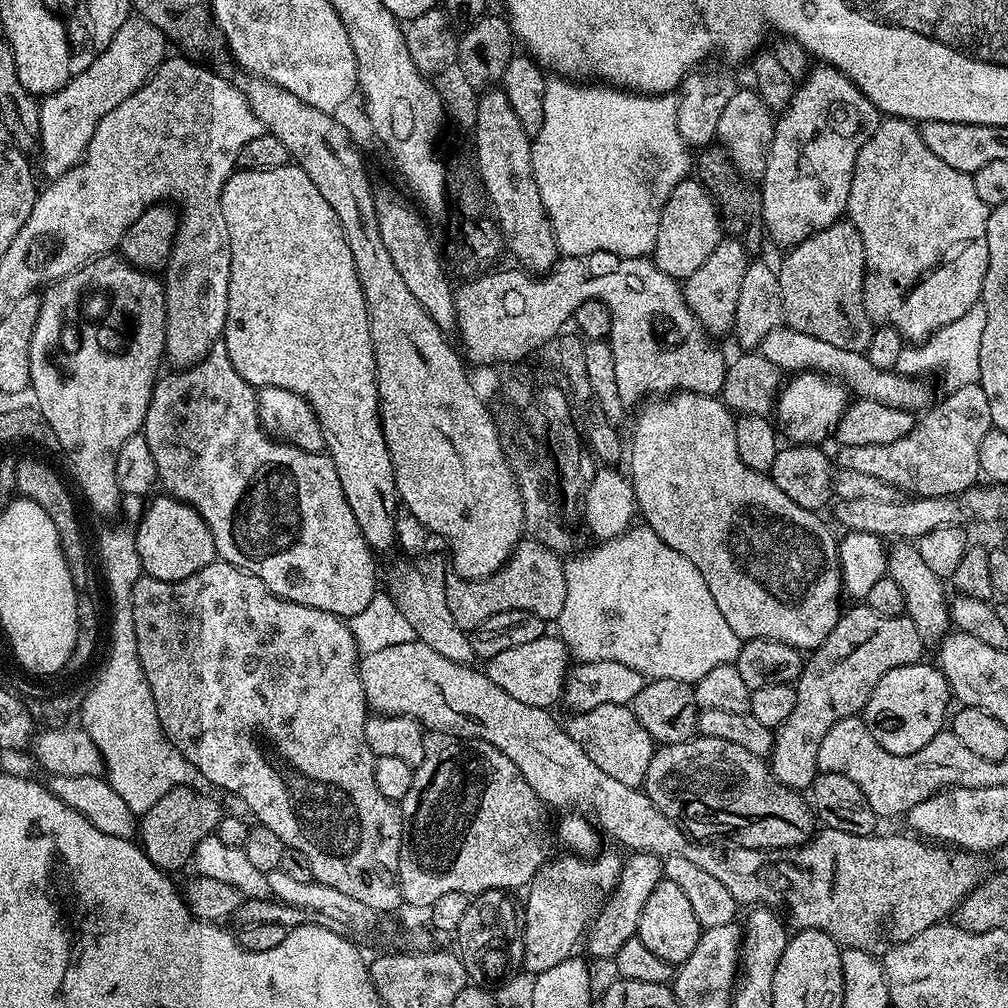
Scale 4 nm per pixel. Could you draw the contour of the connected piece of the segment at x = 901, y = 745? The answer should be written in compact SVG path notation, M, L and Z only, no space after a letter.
M917 662L910 666L898 666L874 686L874 694L870 694L870 702L866 702L862 719L874 734L874 742L882 746L882 750L890 750L890 754L905 756L914 754L914 750L922 750L930 738L934 738L944 727L950 716L950 707L954 697L944 673L935 663Z

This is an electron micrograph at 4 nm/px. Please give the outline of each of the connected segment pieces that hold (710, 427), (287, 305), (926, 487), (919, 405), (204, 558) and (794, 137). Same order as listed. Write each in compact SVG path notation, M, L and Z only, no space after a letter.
M679 391L665 395L663 398L649 399L640 410L641 412L636 416L636 425L632 428L632 444L630 440L630 451L626 456L626 464L628 460L629 469L627 468L627 471L630 473L632 489L636 495L636 507L643 523L652 528L654 534L662 542L673 547L698 568L699 573L706 580L707 589L710 590L715 605L722 610L727 625L740 636L742 641L766 638L767 640L786 642L792 648L801 650L814 650L819 644L826 642L830 630L834 630L834 626L840 621L842 615L842 607L840 608L842 585L838 536L824 525L823 515L798 506L798 502L790 502L790 498L786 498L786 494L782 494L782 490L778 490L778 486L774 486L771 475L755 472L746 466L745 462L742 462L738 456L735 442L737 417L731 408L724 405L723 399L719 395L703 396L697 392Z
M289 163L278 170L246 170L241 168L222 186L220 198L222 218L228 235L230 246L230 282L228 283L228 305L226 306L226 322L222 337L230 362L246 382L259 390L267 386L282 386L282 390L290 390L302 398L314 410L318 422L322 426L326 455L338 470L338 482L342 482L342 494L346 494L346 502L350 502L350 511L354 513L354 522L358 522L358 530L366 538L373 553L388 552L398 543L396 534L396 513L398 497L394 482L394 466L390 458L390 450L386 446L384 427L380 421L380 399L376 385L376 359L374 358L374 342L370 338L370 318L366 310L366 298L362 298L362 286L358 286L358 270L354 270L354 258L350 254L350 246L346 246L346 238L342 238L342 226L338 226L338 218L334 218L334 210L322 198L318 186L310 182L306 170Z
M976 382L951 389L947 395L945 400L937 399L917 419L910 434L906 434L906 438L898 438L898 442L874 446L843 446L839 449L840 453L834 456L835 463L846 470L859 470L862 474L870 474L870 478L878 478L894 486L901 493L911 494L913 497L956 496L959 492L973 487L981 479L978 446L982 442L982 437L993 428L990 402L986 402L986 390L982 390Z
M787 326L770 330L770 334L766 334L766 338L761 342L758 352L759 355L766 358L766 362L774 362L774 366L778 366L781 373L820 372L824 376L830 376L839 380L853 397L882 402L884 406L894 406L913 414L923 413L934 400L931 386L923 384L925 382L923 379L905 376L896 370L876 368L868 361L865 353L855 352L854 350L841 350L839 346L834 346L830 342L822 342L822 338L813 338L811 334L802 334L802 330L794 330Z
M160 494L156 501L145 507L144 514L135 525L136 550L134 556L141 560L143 575L166 582L190 578L202 566L217 559L214 538L206 522L188 504L167 494Z
M825 63L816 67L809 71L805 80L799 81L794 98L779 113L768 151L764 179L758 184L767 235L770 240L772 236L773 242L781 244L784 250L830 227L847 213L850 182L854 178L854 162L858 158L858 150L866 146L866 138L878 130L882 119L874 102L870 102L870 98L866 98L866 94L862 94L862 90L858 90L858 86L854 86L846 74Z

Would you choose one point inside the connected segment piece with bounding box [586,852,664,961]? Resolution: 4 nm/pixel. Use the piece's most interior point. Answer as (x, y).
(616, 921)

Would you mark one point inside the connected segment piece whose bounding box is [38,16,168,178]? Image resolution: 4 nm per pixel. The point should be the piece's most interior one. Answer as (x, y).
(68, 117)

